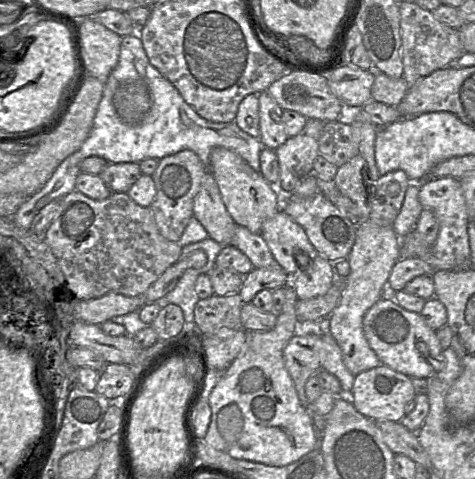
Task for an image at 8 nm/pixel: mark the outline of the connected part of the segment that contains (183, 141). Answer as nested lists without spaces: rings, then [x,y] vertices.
[[[139,34],[122,37],[118,63],[104,82],[92,129],[81,147],[56,168],[46,184],[24,202],[13,215],[13,222],[29,231],[37,213],[48,203],[62,199],[75,190],[80,163],[87,157],[99,156],[108,163],[161,159],[182,150],[193,151],[209,170],[211,151],[223,147],[239,154],[256,172],[260,172],[259,154],[264,148],[257,137],[242,131],[235,121],[213,123],[200,117],[176,88],[149,62]]]

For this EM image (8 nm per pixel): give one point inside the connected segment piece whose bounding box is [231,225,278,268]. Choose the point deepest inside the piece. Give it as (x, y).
(251, 244)

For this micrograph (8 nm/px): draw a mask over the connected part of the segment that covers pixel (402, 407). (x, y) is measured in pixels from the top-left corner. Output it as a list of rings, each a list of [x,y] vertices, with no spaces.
[[[381,364],[355,375],[349,398],[356,410],[373,421],[401,422],[415,406],[412,378]]]

